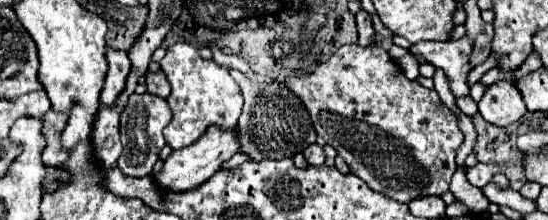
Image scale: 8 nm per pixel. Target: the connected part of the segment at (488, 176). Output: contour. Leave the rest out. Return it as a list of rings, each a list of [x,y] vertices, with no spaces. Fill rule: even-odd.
[[[474,164],[474,166],[466,166],[466,180],[476,186],[482,188],[486,186],[486,182],[492,182],[492,174],[494,172],[504,172],[500,166],[486,166],[486,164]]]

